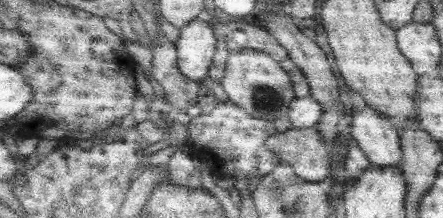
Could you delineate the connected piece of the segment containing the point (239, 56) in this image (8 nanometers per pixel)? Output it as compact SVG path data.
M238 49L230 51L226 65L224 65L224 77L220 81L228 101L244 109L250 117L264 119L264 121L274 121L278 117L288 115L288 105L294 101L294 89L290 83L288 73L280 67L278 61L268 57L266 53L254 51L254 49Z

